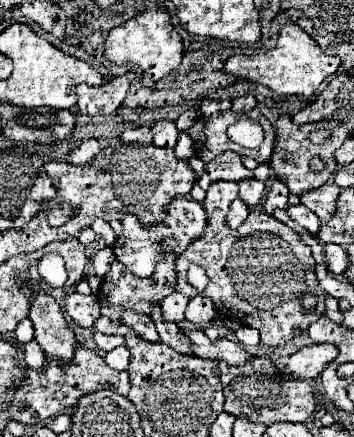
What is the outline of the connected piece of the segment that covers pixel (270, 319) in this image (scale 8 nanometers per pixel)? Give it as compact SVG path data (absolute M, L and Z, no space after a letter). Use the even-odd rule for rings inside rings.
M215 182L207 190L203 206L207 218L215 226L207 226L203 236L195 238L177 258L177 290L189 298L197 296L197 290L187 282L187 268L189 264L205 268L209 284L203 290L203 296L215 304L215 310L225 318L239 320L243 326L257 328L261 332L261 344L283 346L321 318L325 312L323 298L327 292L317 282L315 260L307 244L303 244L297 232L274 216L250 212L245 224L241 224L237 230L221 226L225 224L235 192L239 192L235 182ZM307 292L317 294L317 306L311 310L303 308L303 296Z

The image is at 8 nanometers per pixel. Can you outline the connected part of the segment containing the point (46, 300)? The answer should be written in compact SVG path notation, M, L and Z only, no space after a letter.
M39 292L31 304L29 320L35 326L35 340L39 342L43 354L47 358L61 360L61 368L71 368L77 338L67 326L59 304L49 294Z

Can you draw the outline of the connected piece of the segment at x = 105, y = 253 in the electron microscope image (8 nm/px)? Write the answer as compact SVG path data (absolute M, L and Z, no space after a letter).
M111 248L99 250L99 252L93 256L93 270L95 270L95 276L103 278L103 276L109 272L113 260L115 260L115 254L113 254Z

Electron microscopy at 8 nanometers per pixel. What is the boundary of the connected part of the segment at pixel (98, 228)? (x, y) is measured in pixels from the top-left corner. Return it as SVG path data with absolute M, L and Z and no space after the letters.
M95 218L95 222L91 224L91 228L95 230L95 234L99 234L99 236L103 236L105 238L105 242L111 246L113 244L113 240L115 240L115 232L111 230L111 226L109 226L109 222L105 222L103 218Z

